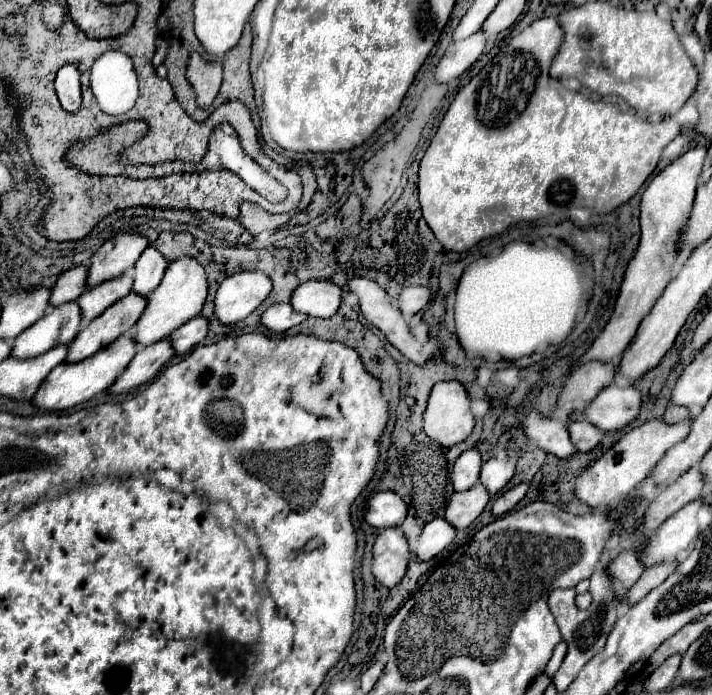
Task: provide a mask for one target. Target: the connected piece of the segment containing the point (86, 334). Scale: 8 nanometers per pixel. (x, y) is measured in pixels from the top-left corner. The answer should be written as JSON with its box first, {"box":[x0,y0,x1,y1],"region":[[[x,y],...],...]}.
{"box":[66,293,146,363],"region":[[[130,293],[122,301],[116,301],[110,309],[106,309],[76,335],[76,339],[68,345],[66,363],[78,363],[100,351],[102,347],[110,345],[116,337],[128,333],[142,315],[144,305],[146,299],[134,293]]]}

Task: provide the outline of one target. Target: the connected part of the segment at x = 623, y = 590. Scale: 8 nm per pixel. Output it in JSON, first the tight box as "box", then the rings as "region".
{"box":[610,551,644,603],"region":[[[624,551],[624,553],[620,553],[618,559],[614,559],[612,569],[610,569],[610,573],[612,573],[612,585],[614,585],[618,597],[622,597],[624,603],[626,603],[628,589],[640,579],[642,571],[644,569],[642,569],[638,557],[634,553],[630,553],[630,551]]]}

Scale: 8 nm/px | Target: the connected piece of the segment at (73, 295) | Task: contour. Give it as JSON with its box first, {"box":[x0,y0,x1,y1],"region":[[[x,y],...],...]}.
{"box":[50,265,88,307],"region":[[[84,265],[62,273],[50,291],[50,305],[58,307],[62,303],[76,301],[86,291],[86,279],[88,279],[88,269]]]}

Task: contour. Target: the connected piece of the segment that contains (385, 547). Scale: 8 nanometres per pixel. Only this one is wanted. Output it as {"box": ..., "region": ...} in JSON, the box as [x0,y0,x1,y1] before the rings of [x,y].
{"box":[372,529,408,587],"region":[[[384,529],[372,549],[372,575],[384,587],[394,587],[406,573],[408,543],[400,529]]]}

